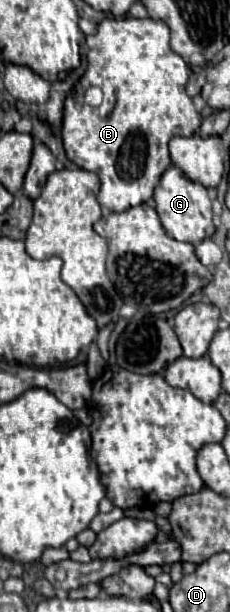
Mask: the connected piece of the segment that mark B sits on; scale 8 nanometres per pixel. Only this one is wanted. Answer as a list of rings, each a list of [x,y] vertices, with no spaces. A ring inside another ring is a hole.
[[[123,17],[123,19],[103,19],[97,25],[97,33],[88,36],[86,44],[89,46],[87,53],[87,69],[83,73],[83,77],[75,83],[75,87],[69,91],[67,99],[65,99],[65,109],[63,109],[63,127],[61,127],[61,137],[63,137],[63,147],[65,153],[69,157],[69,161],[73,161],[77,167],[93,171],[99,175],[101,179],[101,189],[97,193],[97,201],[101,207],[109,209],[109,211],[125,211],[127,207],[135,207],[139,203],[145,203],[153,197],[153,189],[159,183],[163,171],[171,165],[171,157],[169,157],[169,149],[167,143],[171,137],[181,133],[183,127],[183,135],[193,135],[199,125],[201,125],[201,115],[197,113],[193,99],[185,93],[185,85],[189,79],[189,65],[183,61],[181,55],[177,55],[171,45],[169,45],[169,27],[165,21],[157,21],[157,19],[135,19],[135,17]],[[141,141],[143,141],[143,173],[141,173]]]

